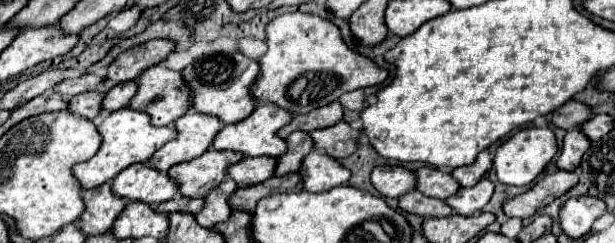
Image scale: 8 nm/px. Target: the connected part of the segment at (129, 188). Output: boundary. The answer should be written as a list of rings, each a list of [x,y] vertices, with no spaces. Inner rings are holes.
[[[132,164],[126,170],[122,170],[114,182],[112,190],[116,196],[128,198],[128,200],[140,200],[146,204],[160,204],[168,198],[174,198],[180,194],[180,186],[172,178],[168,178],[168,172],[156,170],[152,164]]]

